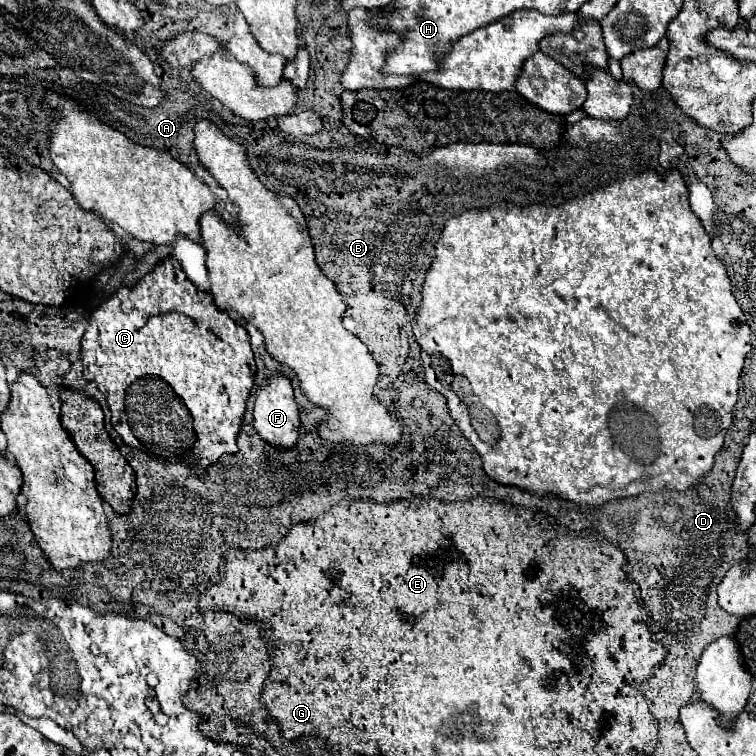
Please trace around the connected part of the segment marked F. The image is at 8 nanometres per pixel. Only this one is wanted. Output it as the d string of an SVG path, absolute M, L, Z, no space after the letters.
M278 375L266 379L266 385L256 391L252 425L268 445L280 449L294 447L298 439L300 419L292 385L286 377Z

